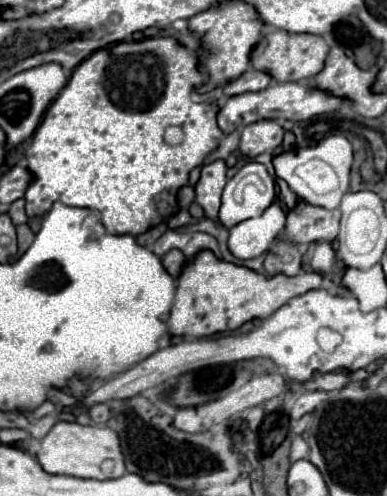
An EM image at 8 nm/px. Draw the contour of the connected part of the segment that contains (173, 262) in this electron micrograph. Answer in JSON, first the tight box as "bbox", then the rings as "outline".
{"bbox":[162,249,186,279],"outline":[[[172,249],[172,253],[166,253],[166,255],[162,257],[162,263],[164,263],[166,271],[168,271],[174,279],[178,279],[178,275],[180,275],[184,263],[186,263],[186,257],[184,257],[184,253],[180,253],[178,249]]]}

